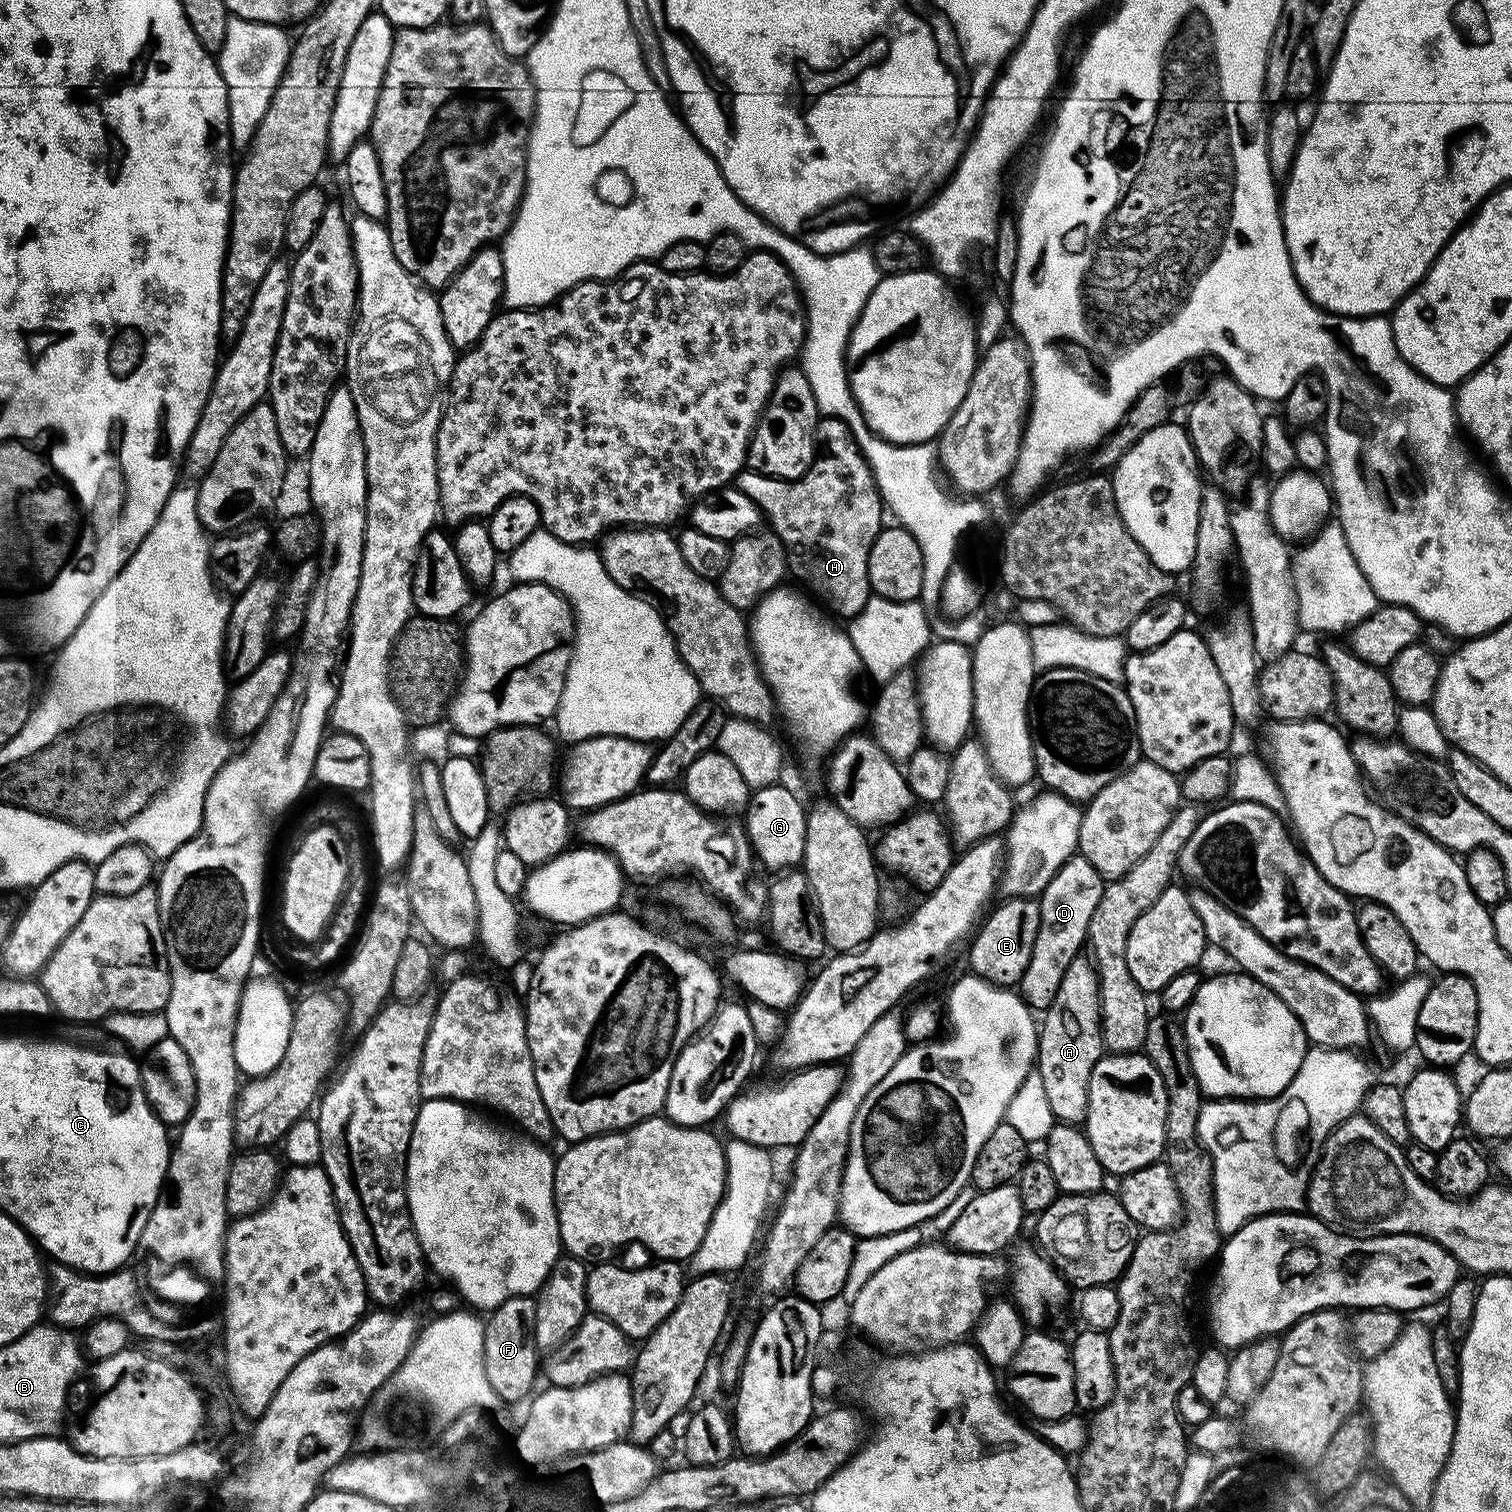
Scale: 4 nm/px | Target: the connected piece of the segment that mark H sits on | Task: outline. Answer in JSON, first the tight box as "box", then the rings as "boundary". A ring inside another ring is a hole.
{"box":[734,416,886,618],"boundary":[[[833,416],[821,419],[816,438],[818,455],[802,478],[776,480],[745,470],[736,477],[734,486],[759,506],[767,523],[772,523],[771,531],[782,542],[791,575],[796,575],[813,597],[821,596],[829,613],[851,618],[866,606],[870,595],[868,559],[885,523],[886,508],[872,467],[846,422]]]}

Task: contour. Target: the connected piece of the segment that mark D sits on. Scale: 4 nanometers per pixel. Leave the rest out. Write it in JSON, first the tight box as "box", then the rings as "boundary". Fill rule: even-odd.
{"box":[1018,855,1106,1010],"boundary":[[[1074,855],[1052,875],[1038,899],[1040,902],[1040,925],[1038,938],[1034,938],[1034,954],[1026,974],[1022,974],[1018,985],[1019,995],[1032,1010],[1043,1010],[1050,1006],[1054,994],[1058,994],[1058,982],[1066,974],[1066,966],[1075,956],[1081,955],[1088,938],[1090,918],[1094,918],[1094,906],[1102,898],[1106,881],[1086,862],[1082,855]]]}

